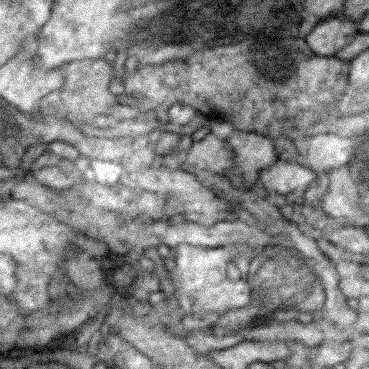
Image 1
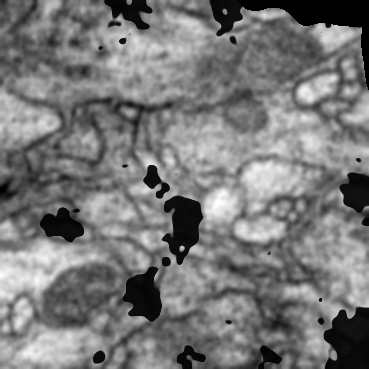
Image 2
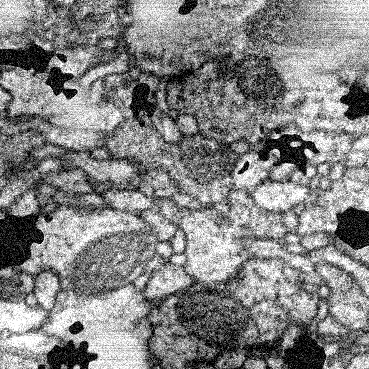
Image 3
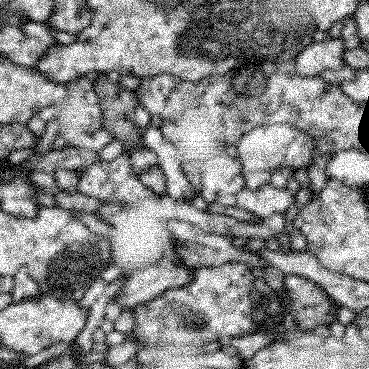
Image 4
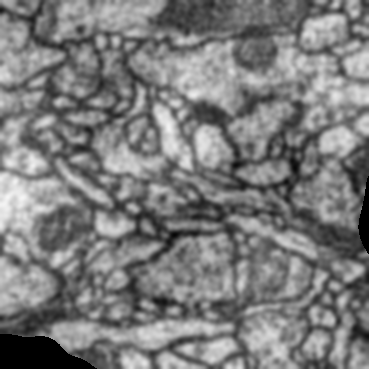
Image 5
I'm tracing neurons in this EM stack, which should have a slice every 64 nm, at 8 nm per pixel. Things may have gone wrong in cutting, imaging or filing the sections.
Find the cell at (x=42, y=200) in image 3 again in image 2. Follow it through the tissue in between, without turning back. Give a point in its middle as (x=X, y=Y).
(x=31, y=216)

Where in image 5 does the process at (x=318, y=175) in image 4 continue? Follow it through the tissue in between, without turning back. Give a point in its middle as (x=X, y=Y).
(x=307, y=169)

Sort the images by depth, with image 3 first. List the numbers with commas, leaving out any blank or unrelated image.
3, 2, 4, 5, 1

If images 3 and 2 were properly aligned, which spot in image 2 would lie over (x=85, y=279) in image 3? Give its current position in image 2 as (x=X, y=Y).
(x=60, y=306)

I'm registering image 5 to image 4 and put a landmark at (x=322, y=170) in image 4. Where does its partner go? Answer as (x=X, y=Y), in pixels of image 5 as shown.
(x=319, y=142)

